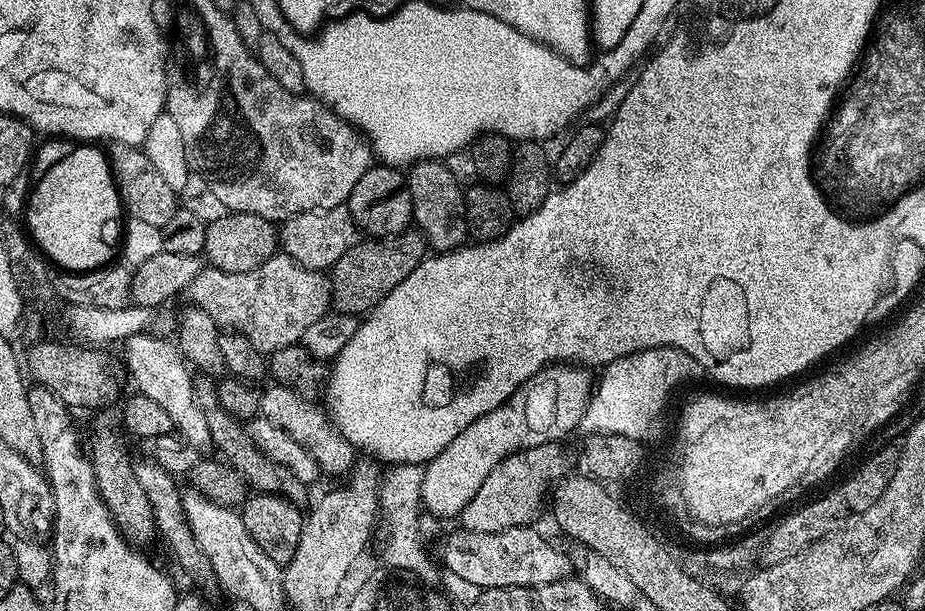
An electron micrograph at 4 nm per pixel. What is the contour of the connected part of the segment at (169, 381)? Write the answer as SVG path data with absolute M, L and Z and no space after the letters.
M141 334L131 336L123 341L124 356L122 363L127 375L136 383L135 391L153 402L158 402L162 410L166 410L170 417L173 429L188 444L193 444L195 448L207 449L212 443L210 429L206 426L206 414L201 410L199 402L196 400L196 389L194 378L190 373L190 365L185 360L179 347L171 339L163 340L160 336L150 336L151 334Z

